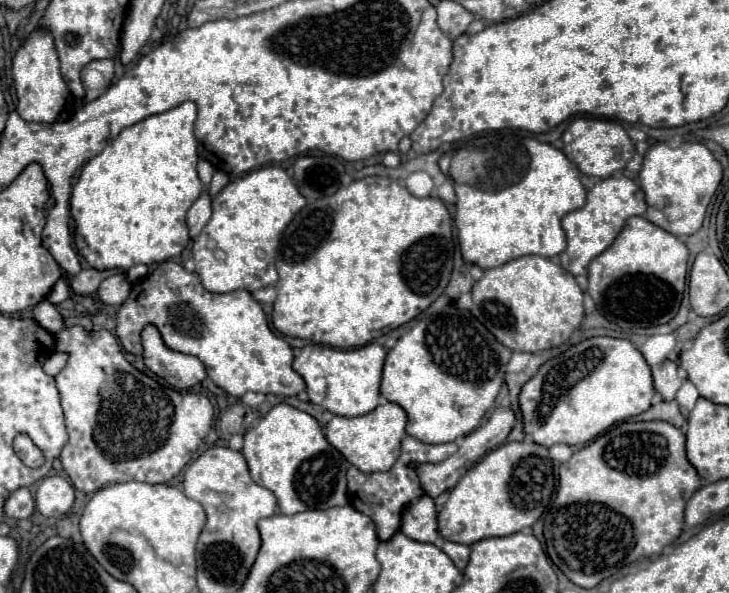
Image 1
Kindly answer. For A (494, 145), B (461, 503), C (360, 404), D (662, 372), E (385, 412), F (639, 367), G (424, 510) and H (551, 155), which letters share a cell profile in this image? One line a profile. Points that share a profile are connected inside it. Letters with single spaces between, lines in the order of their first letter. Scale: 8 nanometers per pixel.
A H
B
C
D
E
F
G

